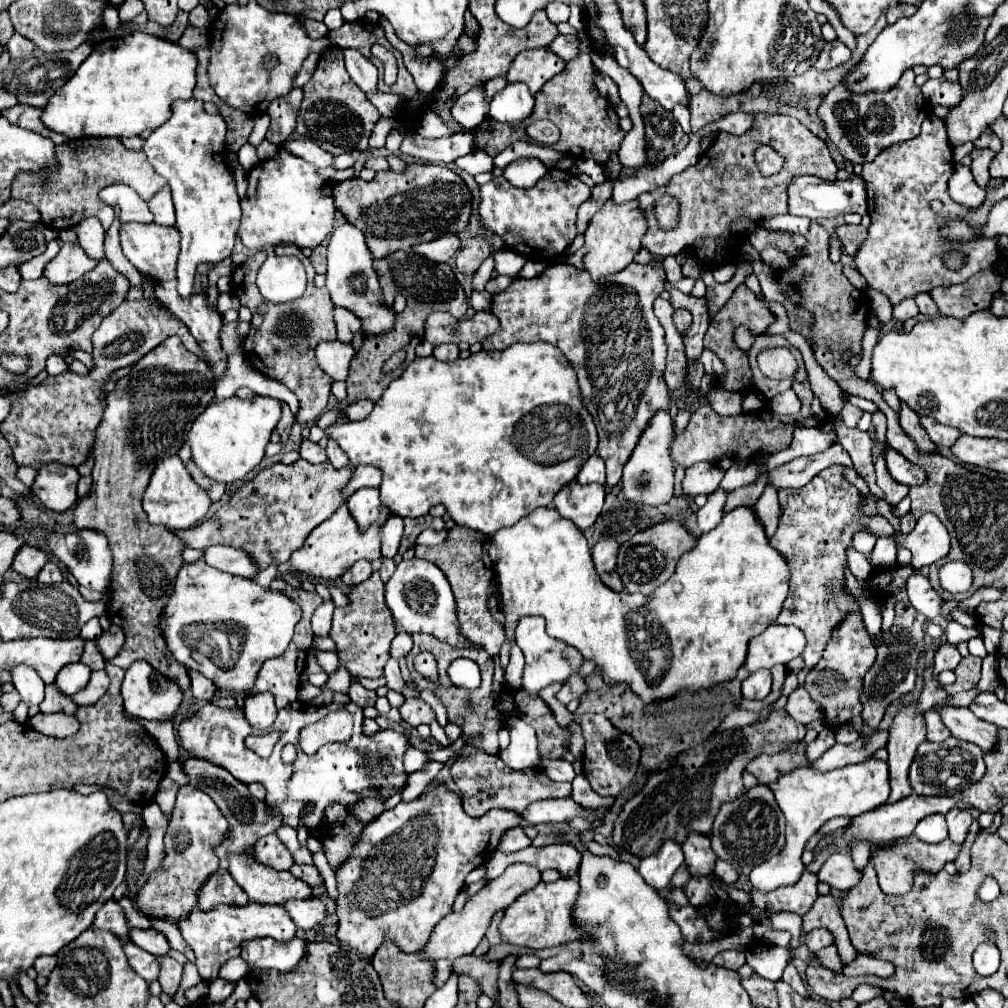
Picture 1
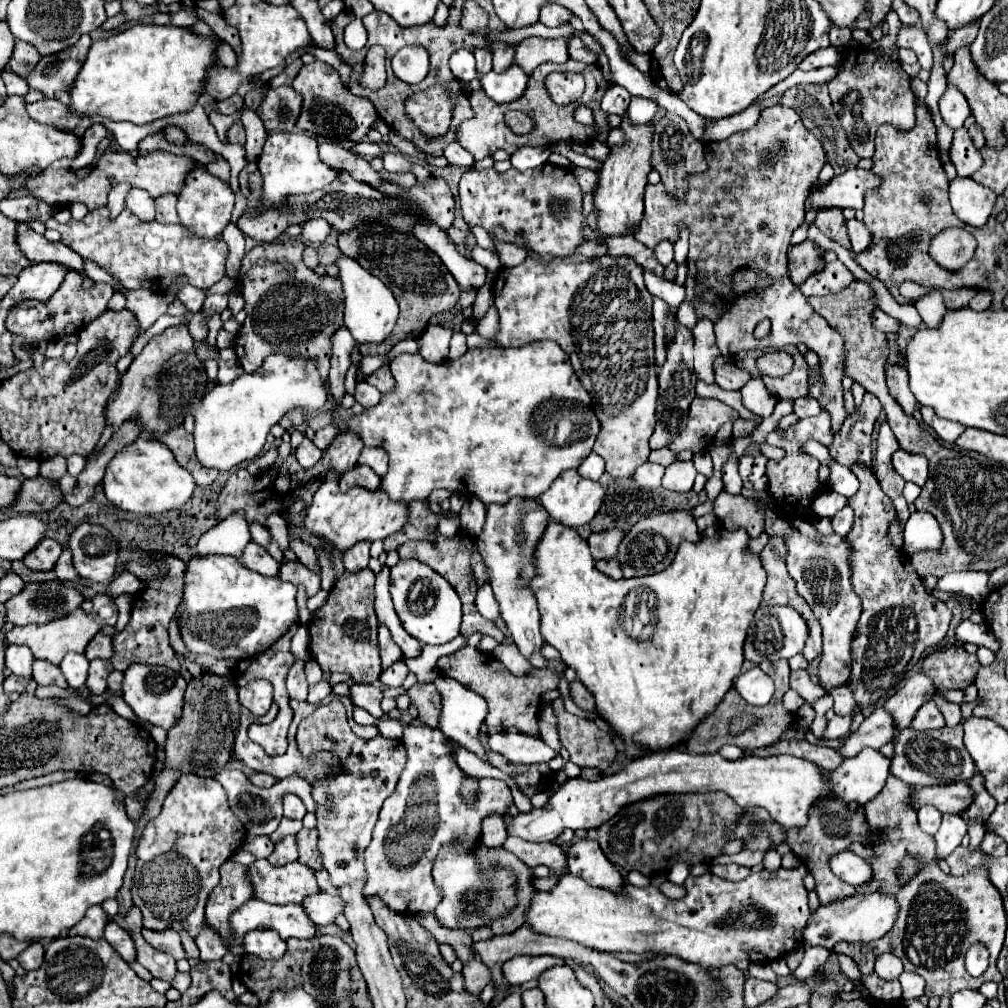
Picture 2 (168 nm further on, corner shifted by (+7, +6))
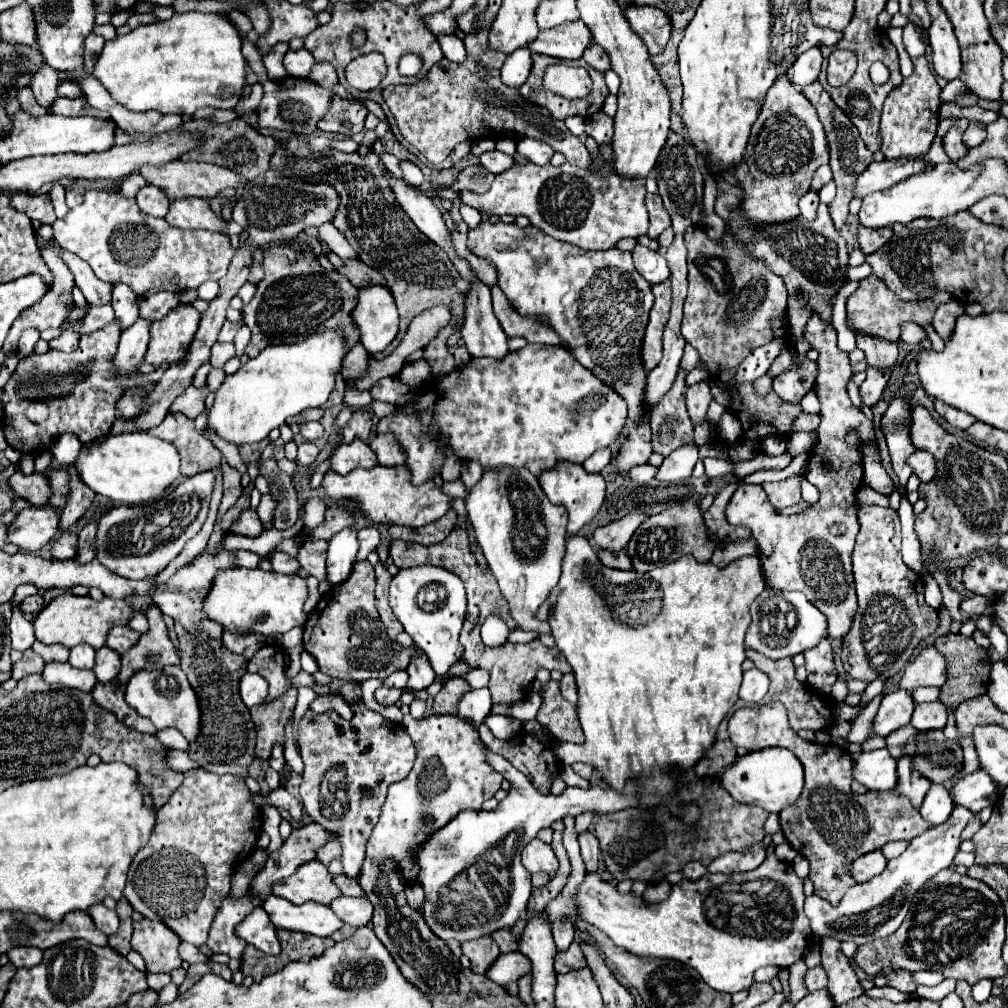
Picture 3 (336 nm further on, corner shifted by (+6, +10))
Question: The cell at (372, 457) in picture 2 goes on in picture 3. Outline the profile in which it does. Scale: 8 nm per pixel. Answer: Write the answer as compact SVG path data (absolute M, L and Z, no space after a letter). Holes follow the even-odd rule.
M379 434L369 442L371 450L377 454L381 466L401 466L405 462L405 454L401 452L399 442L391 434Z

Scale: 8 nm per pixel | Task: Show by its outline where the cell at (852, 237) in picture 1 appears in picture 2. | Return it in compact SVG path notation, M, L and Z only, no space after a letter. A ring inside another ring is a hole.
M848 220L846 226L848 226L848 234L850 234L850 242L852 242L854 254L864 252L870 246L870 242L872 242L872 234L864 226L864 222L860 222L860 220Z

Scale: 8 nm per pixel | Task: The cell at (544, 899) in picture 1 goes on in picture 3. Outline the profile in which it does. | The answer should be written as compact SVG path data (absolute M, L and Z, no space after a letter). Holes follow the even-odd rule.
M771 854L771 858L767 858L759 868L755 868L755 870L751 870L751 872L739 872L739 874L705 874L705 876L701 876L697 882L683 878L679 884L673 886L671 896L669 896L667 900L663 900L663 902L657 902L657 904L647 902L643 896L637 896L633 890L631 890L631 892L619 892L619 890L617 890L617 884L615 884L613 880L605 880L605 878L601 878L599 874L587 874L585 880L581 882L581 886L577 888L577 894L573 896L573 900L575 900L575 904L577 904L577 916L579 916L581 920L593 924L593 926L599 928L601 932L605 932L605 934L613 940L613 944L617 944L617 946L621 946L621 948L625 948L627 952L637 954L637 956L671 958L671 960L683 962L683 964L695 968L695 970L701 974L701 978L703 978L711 988L715 988L717 992L735 994L735 992L739 992L739 990L749 988L749 986L753 984L753 972L755 972L757 968L761 968L761 966L781 966L781 968L789 968L795 960L799 960L799 958L803 956L803 952L805 952L805 948L807 948L807 944L809 944L809 940L811 940L809 920L807 920L805 914L803 914L803 902L805 902L803 880L797 878L797 874L793 872L793 866L791 866L789 862L777 860L775 854ZM749 882L761 882L761 886L759 886L755 892L747 892L745 886L747 886Z

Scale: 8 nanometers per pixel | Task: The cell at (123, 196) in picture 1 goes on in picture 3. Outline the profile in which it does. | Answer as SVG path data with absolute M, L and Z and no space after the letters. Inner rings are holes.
M143 186L137 192L137 204L139 204L141 212L145 212L149 216L157 216L157 218L163 218L169 210L167 196L159 188L153 188L153 186Z

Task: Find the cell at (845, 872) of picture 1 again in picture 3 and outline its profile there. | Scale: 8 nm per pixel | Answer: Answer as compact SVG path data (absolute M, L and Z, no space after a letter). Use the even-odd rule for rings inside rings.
M875 850L875 852L869 852L865 856L859 856L851 864L849 872L851 872L851 876L853 876L855 882L867 882L869 878L881 874L885 870L885 864L887 864L887 860L881 854L881 850Z

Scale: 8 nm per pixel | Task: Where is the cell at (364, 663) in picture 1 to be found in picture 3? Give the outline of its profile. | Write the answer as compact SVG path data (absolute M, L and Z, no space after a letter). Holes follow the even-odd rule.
M367 560L357 562L345 582L331 586L331 590L321 596L305 622L303 648L317 660L321 672L345 682L387 678L391 672L407 668L415 654L413 648L401 648L389 640L375 610L375 572Z

